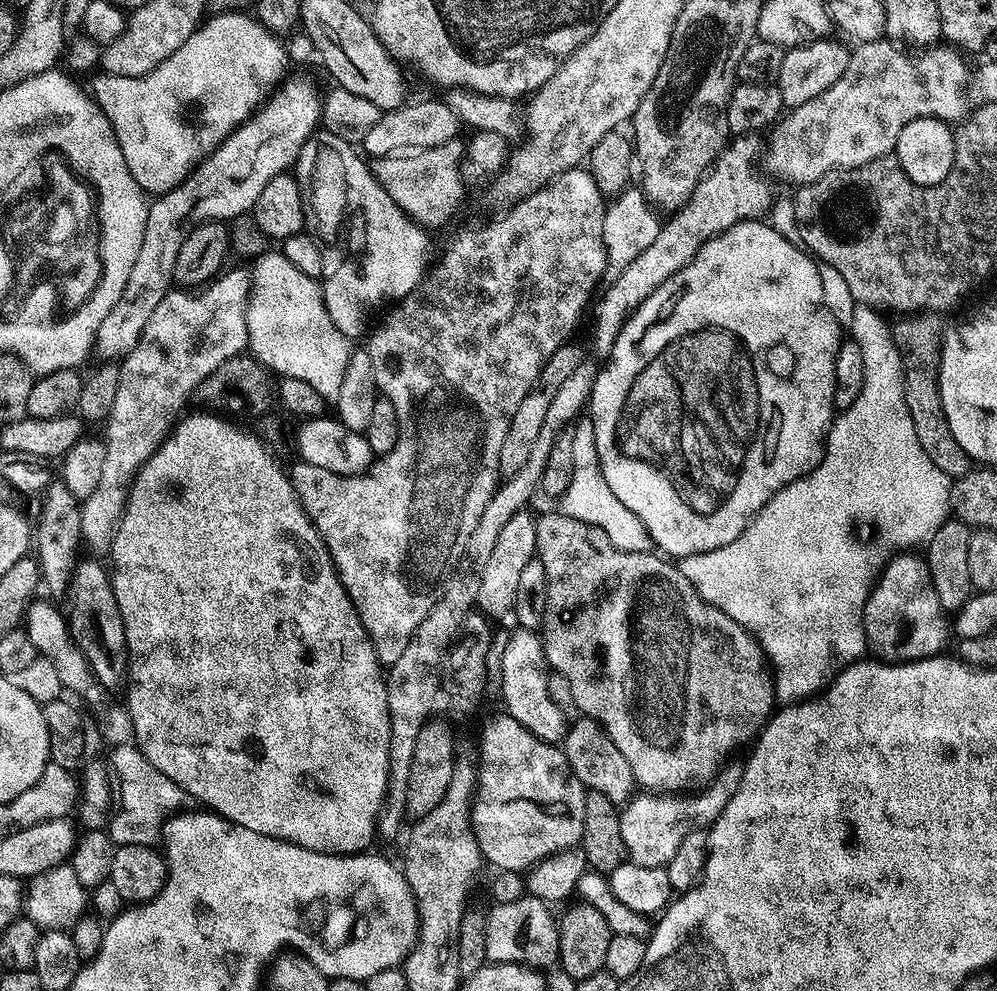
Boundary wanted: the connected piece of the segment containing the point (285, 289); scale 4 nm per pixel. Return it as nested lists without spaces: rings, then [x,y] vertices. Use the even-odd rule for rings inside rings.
[[[270,250],[265,256],[259,256],[251,265],[250,275],[252,278],[252,288],[248,291],[248,313],[246,314],[246,326],[248,327],[248,348],[251,355],[259,360],[269,373],[275,374],[277,377],[289,376],[290,378],[302,378],[302,382],[306,382],[309,386],[314,386],[314,390],[318,390],[318,394],[326,402],[335,402],[338,398],[338,390],[342,387],[342,378],[346,378],[346,366],[350,362],[354,351],[353,345],[350,346],[349,337],[342,334],[342,330],[338,330],[338,326],[334,326],[334,322],[330,322],[330,314],[326,310],[326,302],[324,301],[324,289],[321,281],[314,276],[307,276],[302,272],[294,262],[290,262],[288,257],[284,256],[283,251]]]

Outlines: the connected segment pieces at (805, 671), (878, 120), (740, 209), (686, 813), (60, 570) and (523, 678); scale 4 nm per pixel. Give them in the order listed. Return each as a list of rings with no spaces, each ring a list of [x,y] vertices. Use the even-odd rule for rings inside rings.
[[[858,303],[854,306],[854,318],[850,318],[847,327],[852,331],[851,343],[856,344],[858,350],[862,350],[862,362],[866,362],[866,382],[862,382],[862,384],[866,384],[866,390],[862,390],[862,394],[858,394],[858,398],[854,398],[854,406],[843,409],[833,419],[832,428],[828,432],[828,441],[824,444],[822,462],[814,470],[810,470],[810,474],[806,474],[802,478],[790,482],[790,486],[778,490],[778,494],[774,494],[774,498],[770,498],[770,502],[766,502],[766,506],[762,506],[762,510],[758,510],[758,514],[748,523],[746,530],[742,530],[742,534],[738,534],[738,538],[734,538],[734,542],[730,542],[727,546],[718,546],[718,550],[681,556],[678,560],[680,573],[691,582],[694,590],[698,590],[700,597],[707,604],[713,604],[718,610],[722,610],[722,614],[734,618],[734,622],[738,622],[738,626],[742,626],[747,630],[749,636],[753,636],[758,641],[760,649],[764,652],[767,663],[770,665],[776,698],[780,702],[799,702],[823,693],[828,685],[835,681],[842,666],[861,659],[869,651],[868,639],[864,633],[864,611],[872,594],[872,587],[879,580],[880,573],[897,554],[916,550],[919,544],[920,547],[927,545],[928,541],[934,538],[936,531],[950,519],[952,512],[953,477],[938,470],[938,466],[934,466],[934,462],[930,462],[926,450],[922,450],[922,442],[914,440],[914,436],[912,436],[914,426],[906,428],[906,424],[904,424],[904,422],[908,422],[908,420],[904,420],[906,416],[900,416],[898,412],[890,412],[890,410],[906,410],[908,407],[902,406],[902,398],[900,398],[904,393],[904,367],[898,366],[900,355],[898,352],[894,352],[894,350],[898,350],[898,346],[892,337],[889,321],[884,320],[887,319],[875,308]]]
[[[887,38],[856,44],[851,49],[852,57],[846,66],[846,74],[842,74],[842,78],[838,78],[838,82],[834,82],[830,90],[818,94],[818,98],[810,98],[806,106],[791,109],[771,129],[768,153],[764,156],[765,166],[778,179],[785,180],[786,183],[792,184],[791,186],[812,184],[818,178],[822,178],[822,174],[835,168],[862,166],[874,158],[895,153],[902,126],[906,126],[906,122],[914,122],[914,118],[959,121],[965,115],[964,96],[966,98],[970,68],[964,65],[965,57],[957,49],[951,46],[940,47],[933,46],[912,55]]]
[[[732,142],[725,147],[710,171],[698,182],[694,194],[690,194],[686,203],[661,223],[658,238],[654,238],[654,242],[650,242],[650,246],[646,246],[646,250],[642,250],[642,254],[638,254],[638,258],[626,266],[626,270],[611,277],[612,285],[604,293],[599,293],[591,309],[594,355],[606,358],[612,353],[622,326],[636,311],[636,307],[646,302],[646,298],[650,298],[650,294],[654,294],[662,282],[685,268],[705,242],[713,240],[730,226],[763,217],[769,211],[773,193],[768,193],[767,186],[756,177],[752,160],[748,157],[748,148],[744,144],[747,143]]]
[[[728,762],[716,773],[707,786],[701,787],[697,796],[692,794],[639,794],[633,795],[620,813],[622,842],[628,848],[627,859],[638,866],[663,868],[674,858],[674,850],[682,846],[682,838],[697,830],[707,829],[722,814],[726,802],[738,790],[741,765]],[[732,770],[732,774],[728,774]],[[709,787],[709,788],[708,788]]]
[[[56,478],[45,488],[43,498],[44,508],[40,514],[38,526],[34,530],[34,548],[37,563],[40,566],[41,581],[48,588],[47,595],[55,601],[67,599],[71,589],[72,576],[79,563],[80,554],[78,546],[81,547],[81,514],[80,502],[66,489],[66,484]]]
[[[517,627],[515,631],[509,634],[508,641],[504,644],[504,653],[500,656],[500,696],[504,699],[503,711],[512,716],[514,722],[526,726],[526,730],[530,730],[530,734],[534,734],[534,738],[545,740],[547,744],[559,745],[564,738],[566,721],[562,710],[558,710],[558,706],[554,706],[554,702],[550,702],[548,697],[550,669],[548,660],[544,656],[543,639],[530,628]]]

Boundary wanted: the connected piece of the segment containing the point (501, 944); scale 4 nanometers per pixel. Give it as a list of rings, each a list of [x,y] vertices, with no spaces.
[[[525,894],[514,902],[493,903],[486,915],[486,954],[493,964],[522,964],[548,970],[560,959],[560,930],[553,909],[544,901]]]

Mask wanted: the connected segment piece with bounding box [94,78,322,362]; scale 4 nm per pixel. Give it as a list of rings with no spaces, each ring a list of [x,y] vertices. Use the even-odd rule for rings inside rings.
[[[285,79],[283,83],[275,89],[275,92],[254,112],[251,118],[244,121],[239,128],[235,128],[224,141],[220,143],[219,148],[215,148],[208,157],[193,170],[189,176],[174,190],[169,192],[161,192],[149,203],[148,213],[146,214],[146,234],[142,234],[142,246],[138,249],[138,259],[134,261],[134,266],[130,269],[130,282],[126,282],[126,290],[122,290],[122,298],[118,298],[118,302],[114,302],[114,310],[110,310],[110,314],[106,314],[106,318],[102,318],[102,326],[98,326],[96,338],[94,341],[94,352],[101,357],[104,362],[116,362],[128,355],[130,350],[134,350],[134,346],[138,342],[138,338],[142,334],[142,330],[146,330],[146,322],[150,322],[150,314],[154,314],[154,310],[158,307],[158,302],[162,302],[162,298],[166,298],[168,292],[174,288],[174,262],[178,262],[178,250],[182,250],[182,242],[186,242],[188,235],[195,230],[199,224],[207,224],[209,222],[230,222],[236,216],[243,216],[251,213],[253,206],[258,202],[258,194],[262,194],[262,189],[269,184],[270,178],[285,175],[295,165],[297,158],[300,156],[302,146],[312,137],[312,133],[317,131],[318,125],[322,120],[322,96],[312,84],[307,84],[304,80]]]

